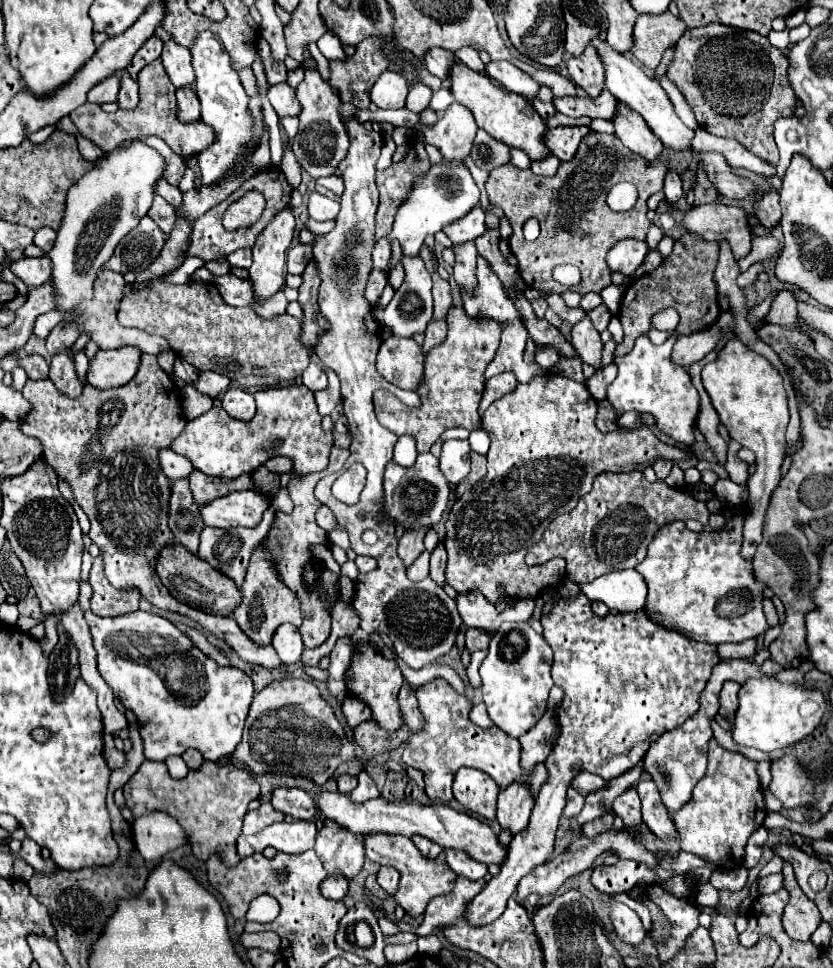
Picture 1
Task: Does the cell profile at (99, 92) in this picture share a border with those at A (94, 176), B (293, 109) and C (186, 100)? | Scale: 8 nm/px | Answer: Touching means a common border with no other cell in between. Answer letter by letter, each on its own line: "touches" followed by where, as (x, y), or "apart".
A: apart
B: apart
C: apart

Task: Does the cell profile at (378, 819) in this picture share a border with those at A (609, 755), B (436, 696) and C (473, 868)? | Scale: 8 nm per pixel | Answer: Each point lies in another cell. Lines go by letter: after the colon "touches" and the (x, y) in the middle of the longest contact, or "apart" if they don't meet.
A: touches (505, 857)
B: touches (439, 802)
C: touches (467, 854)

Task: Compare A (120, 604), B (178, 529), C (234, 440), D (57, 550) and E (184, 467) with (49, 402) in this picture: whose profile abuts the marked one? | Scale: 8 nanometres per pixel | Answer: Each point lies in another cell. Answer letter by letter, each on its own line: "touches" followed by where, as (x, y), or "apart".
A: touches (111, 583)
B: touches (167, 514)
C: touches (178, 434)
D: touches (50, 467)
E: touches (160, 464)

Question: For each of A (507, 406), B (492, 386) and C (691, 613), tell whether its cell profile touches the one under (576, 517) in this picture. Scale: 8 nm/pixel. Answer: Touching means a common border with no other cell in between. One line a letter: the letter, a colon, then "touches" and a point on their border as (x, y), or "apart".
A: touches (565, 513)
B: apart
C: touches (654, 536)

